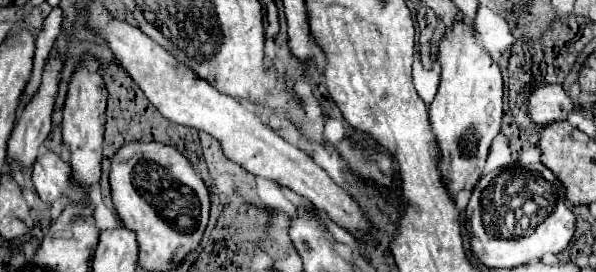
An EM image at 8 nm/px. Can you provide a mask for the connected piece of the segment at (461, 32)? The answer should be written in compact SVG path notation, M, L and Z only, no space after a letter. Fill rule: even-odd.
M459 22L453 26L453 32L453 40L441 40L439 44L439 62L443 70L437 96L429 106L429 122L441 152L441 178L453 200L457 200L461 190L473 190L477 184L489 148L499 134L503 116L503 80L499 66L475 42L469 24Z

